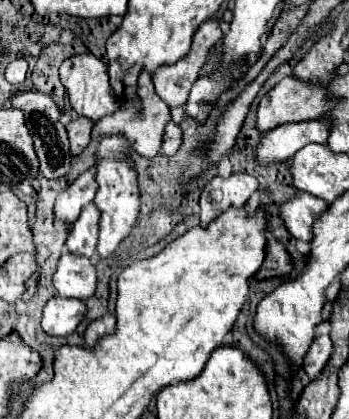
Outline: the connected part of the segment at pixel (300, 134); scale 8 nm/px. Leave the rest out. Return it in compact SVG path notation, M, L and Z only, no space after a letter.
M326 119L280 125L262 137L256 149L258 161L272 163L272 161L292 159L296 151L300 151L310 143L326 143L330 137L330 131L332 131L332 125L326 123Z

